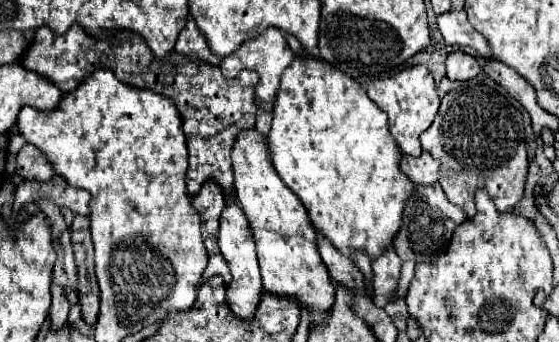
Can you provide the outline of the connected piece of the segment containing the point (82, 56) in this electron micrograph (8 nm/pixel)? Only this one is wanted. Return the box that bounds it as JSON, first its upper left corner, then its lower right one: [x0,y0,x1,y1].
[20,23,256,195]

